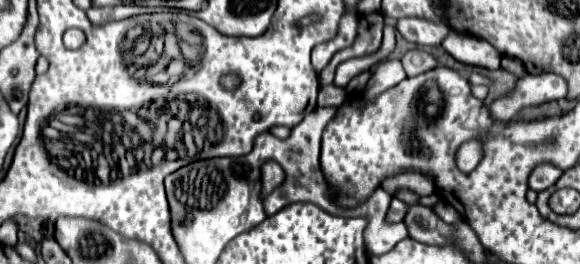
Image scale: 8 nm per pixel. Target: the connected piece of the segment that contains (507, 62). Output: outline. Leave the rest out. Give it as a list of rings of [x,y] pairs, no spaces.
[[[504,56],[504,58],[502,58],[502,68],[508,70],[508,72],[512,72],[514,76],[522,76],[522,74],[524,74],[524,66],[522,66],[522,62],[516,60],[516,58]]]

